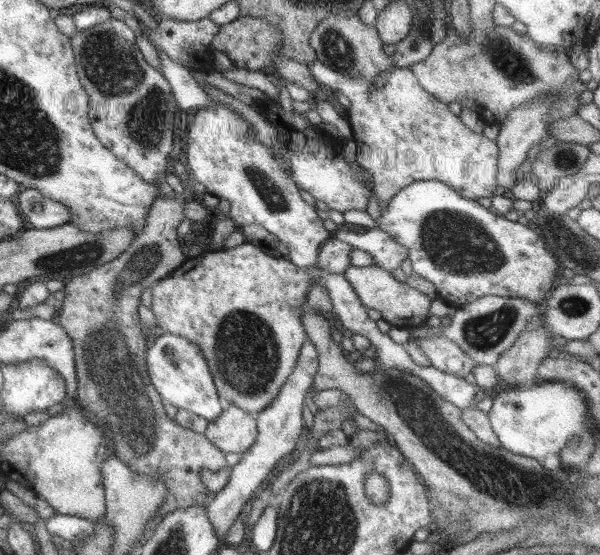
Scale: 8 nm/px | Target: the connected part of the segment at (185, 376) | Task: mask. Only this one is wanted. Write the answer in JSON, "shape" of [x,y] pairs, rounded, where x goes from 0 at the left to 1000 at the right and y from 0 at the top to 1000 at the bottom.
{"shape":[[[275,598],[258,611],[255,623],[245,629],[242,652],[255,697],[292,735],[322,742],[348,762],[355,762],[375,739],[377,726],[358,699],[348,654],[320,613]]]}

